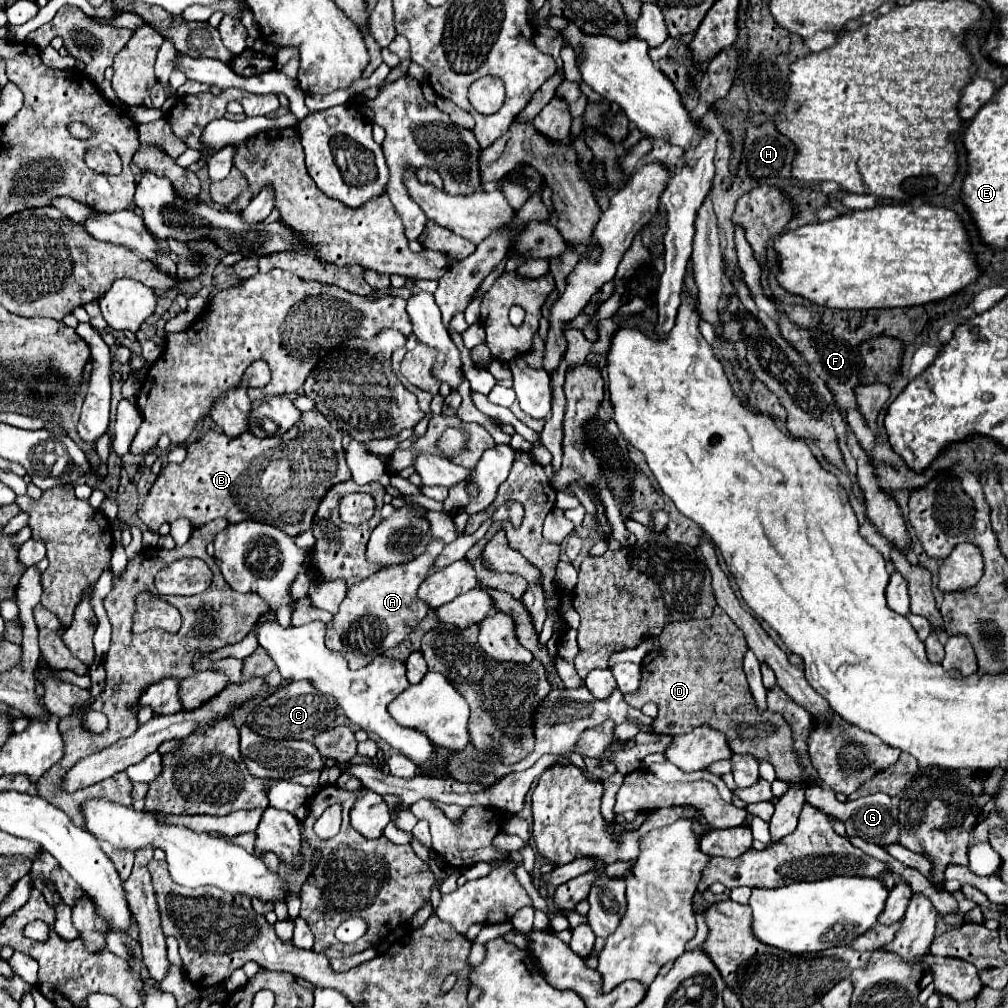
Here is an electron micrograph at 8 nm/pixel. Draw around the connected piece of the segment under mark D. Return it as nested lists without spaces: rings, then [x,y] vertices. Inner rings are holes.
[[[713,615],[709,619],[697,621],[677,621],[665,625],[659,641],[663,643],[661,651],[647,653],[643,657],[643,677],[639,693],[625,695],[625,701],[629,701],[629,705],[635,705],[637,709],[641,709],[643,703],[653,701],[659,707],[659,717],[653,721],[657,733],[681,735],[689,733],[695,727],[709,725],[711,729],[727,737],[727,745],[733,753],[755,755],[759,761],[769,759],[775,765],[779,779],[801,783],[797,753],[791,749],[791,729],[787,729],[787,723],[779,715],[759,715],[751,701],[751,691],[743,673],[743,657],[747,651],[747,643],[743,633],[739,633],[739,627],[727,615]],[[703,629],[707,629],[707,637],[703,637]],[[707,641],[719,643],[713,651],[707,651],[703,645]],[[699,663],[715,663],[713,667],[721,665],[721,669],[715,677],[705,679],[705,673],[701,675],[701,669],[697,667]]]

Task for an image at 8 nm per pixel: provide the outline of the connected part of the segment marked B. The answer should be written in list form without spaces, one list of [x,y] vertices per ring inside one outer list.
[[[317,409],[305,411],[287,433],[265,439],[251,433],[231,439],[225,433],[207,431],[199,441],[187,445],[187,459],[183,463],[163,467],[137,517],[151,531],[179,517],[187,517],[193,527],[203,527],[223,517],[229,523],[247,519],[269,523],[297,537],[311,529],[325,493],[349,479],[341,439],[341,433]]]

